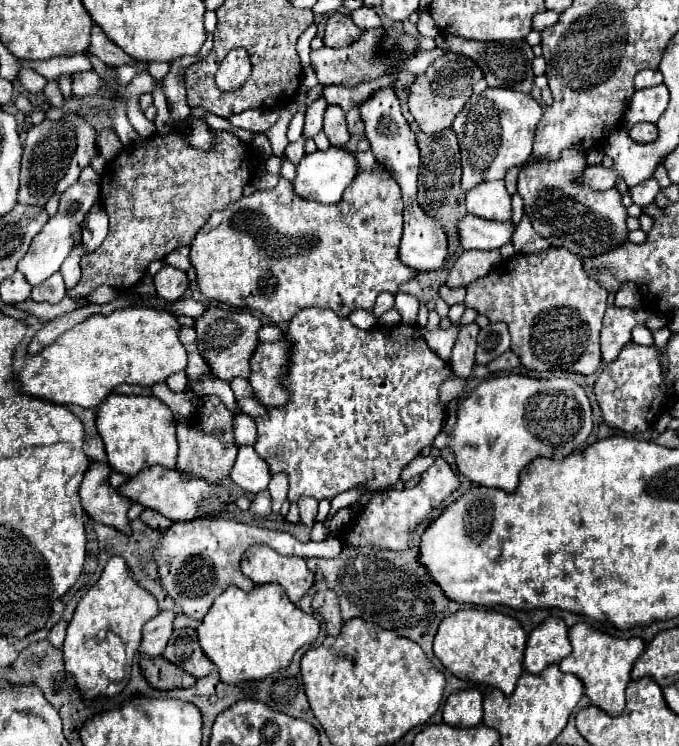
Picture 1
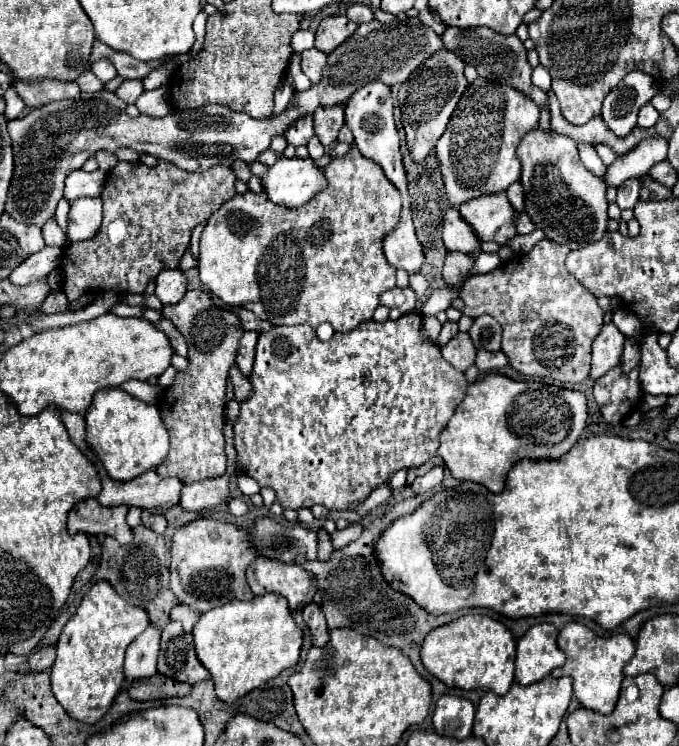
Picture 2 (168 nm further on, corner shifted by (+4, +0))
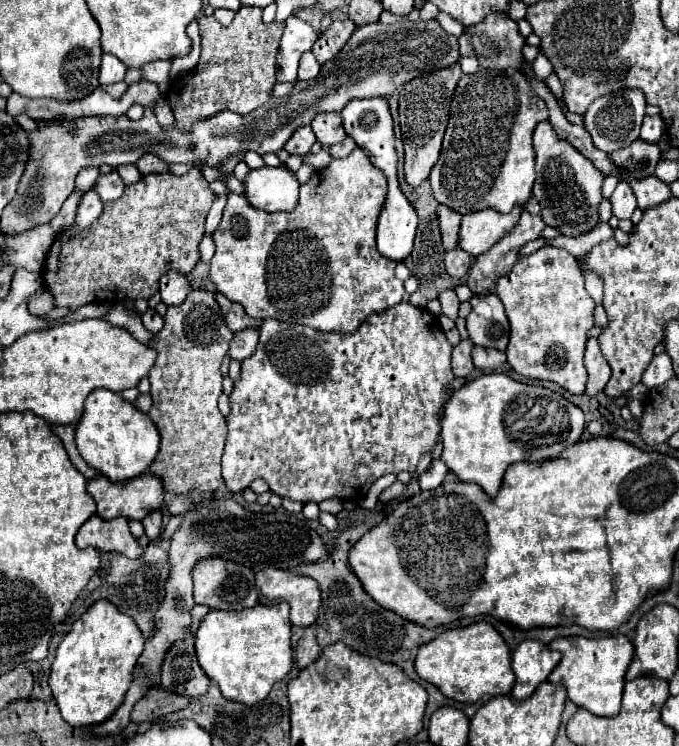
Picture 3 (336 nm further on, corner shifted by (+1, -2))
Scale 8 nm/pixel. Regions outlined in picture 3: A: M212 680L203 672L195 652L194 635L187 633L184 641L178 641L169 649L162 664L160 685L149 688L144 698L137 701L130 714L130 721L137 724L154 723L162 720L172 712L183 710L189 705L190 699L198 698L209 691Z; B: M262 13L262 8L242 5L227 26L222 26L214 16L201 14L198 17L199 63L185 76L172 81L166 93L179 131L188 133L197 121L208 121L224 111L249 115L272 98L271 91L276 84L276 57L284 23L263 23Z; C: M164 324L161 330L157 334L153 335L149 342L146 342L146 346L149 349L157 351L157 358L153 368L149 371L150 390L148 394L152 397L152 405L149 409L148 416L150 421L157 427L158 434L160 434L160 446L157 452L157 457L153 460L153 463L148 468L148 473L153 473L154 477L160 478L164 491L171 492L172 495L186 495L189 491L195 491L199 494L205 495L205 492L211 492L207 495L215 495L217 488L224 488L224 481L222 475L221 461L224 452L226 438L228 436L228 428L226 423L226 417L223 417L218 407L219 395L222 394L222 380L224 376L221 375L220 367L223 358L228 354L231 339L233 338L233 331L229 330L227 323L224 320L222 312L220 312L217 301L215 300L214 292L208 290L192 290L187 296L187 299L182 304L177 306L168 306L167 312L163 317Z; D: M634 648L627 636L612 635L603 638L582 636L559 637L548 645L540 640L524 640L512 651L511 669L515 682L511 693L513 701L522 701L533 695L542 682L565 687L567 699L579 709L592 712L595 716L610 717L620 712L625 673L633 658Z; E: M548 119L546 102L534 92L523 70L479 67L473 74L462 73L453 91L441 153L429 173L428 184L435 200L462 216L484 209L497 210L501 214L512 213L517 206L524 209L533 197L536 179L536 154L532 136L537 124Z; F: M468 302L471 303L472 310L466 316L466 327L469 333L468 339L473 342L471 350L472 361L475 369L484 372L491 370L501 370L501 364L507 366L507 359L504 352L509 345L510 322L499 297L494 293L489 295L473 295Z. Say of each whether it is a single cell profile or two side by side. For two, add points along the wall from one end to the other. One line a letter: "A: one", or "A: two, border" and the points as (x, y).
A: two, border (159, 686), (170, 692), (186, 696), (189, 699)
B: one
C: one
D: two, border (547, 647), (557, 650), (561, 654), (560, 660), (548, 675), (548, 680)
E: one
F: two, border (473, 345), (495, 347), (503, 353)

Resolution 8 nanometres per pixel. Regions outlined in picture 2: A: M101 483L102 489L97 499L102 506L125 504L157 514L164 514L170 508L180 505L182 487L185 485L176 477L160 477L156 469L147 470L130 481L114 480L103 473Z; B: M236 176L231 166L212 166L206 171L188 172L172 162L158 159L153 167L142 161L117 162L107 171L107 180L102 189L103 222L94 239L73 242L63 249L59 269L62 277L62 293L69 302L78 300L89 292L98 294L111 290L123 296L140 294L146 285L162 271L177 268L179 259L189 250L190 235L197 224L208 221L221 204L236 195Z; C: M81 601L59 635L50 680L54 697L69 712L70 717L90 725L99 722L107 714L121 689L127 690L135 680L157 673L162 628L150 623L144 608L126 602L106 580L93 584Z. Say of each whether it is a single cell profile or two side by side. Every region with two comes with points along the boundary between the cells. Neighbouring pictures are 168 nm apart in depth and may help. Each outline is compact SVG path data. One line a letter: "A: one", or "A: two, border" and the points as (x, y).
A: one
B: one
C: two, border (150, 624), (126, 648), (123, 661), (123, 688)

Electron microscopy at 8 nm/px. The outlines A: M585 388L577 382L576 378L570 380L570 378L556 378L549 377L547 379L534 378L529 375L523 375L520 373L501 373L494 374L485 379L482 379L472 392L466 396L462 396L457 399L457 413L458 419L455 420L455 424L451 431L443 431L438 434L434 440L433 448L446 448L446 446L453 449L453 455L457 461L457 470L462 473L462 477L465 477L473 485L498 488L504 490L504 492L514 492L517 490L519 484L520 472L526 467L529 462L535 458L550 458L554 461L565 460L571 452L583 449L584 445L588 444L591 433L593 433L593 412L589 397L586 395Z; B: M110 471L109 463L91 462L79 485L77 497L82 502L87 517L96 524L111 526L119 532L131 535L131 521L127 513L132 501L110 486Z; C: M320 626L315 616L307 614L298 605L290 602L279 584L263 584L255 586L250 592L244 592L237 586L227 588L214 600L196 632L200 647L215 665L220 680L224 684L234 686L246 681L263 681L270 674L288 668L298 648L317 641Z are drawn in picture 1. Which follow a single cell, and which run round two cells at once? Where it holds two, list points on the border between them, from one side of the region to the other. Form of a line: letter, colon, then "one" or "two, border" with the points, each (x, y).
A: one
B: one
C: one

